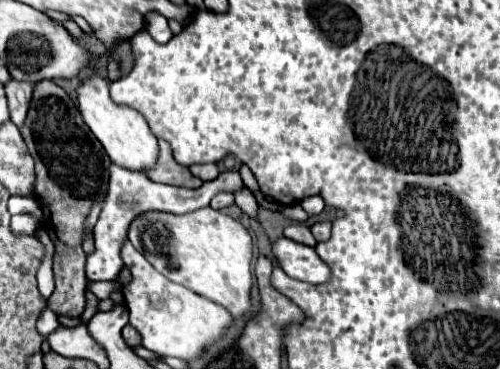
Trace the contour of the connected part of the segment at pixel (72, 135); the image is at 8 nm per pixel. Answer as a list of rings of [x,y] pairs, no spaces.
[[[41,80],[35,84],[31,108],[21,128],[21,134],[29,146],[31,156],[35,158],[35,194],[43,210],[41,228],[47,230],[49,238],[55,242],[55,290],[49,296],[49,308],[57,316],[79,317],[85,306],[85,298],[79,298],[84,296],[85,278],[65,284],[65,276],[85,275],[86,254],[81,246],[85,234],[85,220],[91,208],[95,204],[103,204],[105,200],[111,160],[109,156],[105,156],[101,144],[97,144],[93,132],[85,128],[81,112],[77,112],[77,106],[71,96],[53,80]]]

